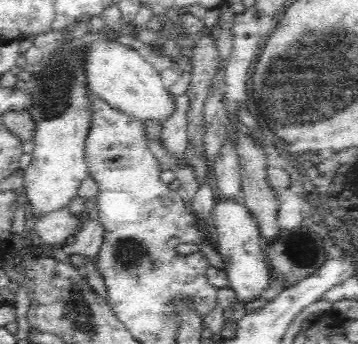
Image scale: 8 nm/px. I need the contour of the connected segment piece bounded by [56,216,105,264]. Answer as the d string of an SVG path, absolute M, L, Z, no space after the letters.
M84 216L79 229L75 232L75 241L58 248L56 254L67 258L70 254L79 252L96 264L96 257L104 240L104 232L104 226L99 218L90 219Z

